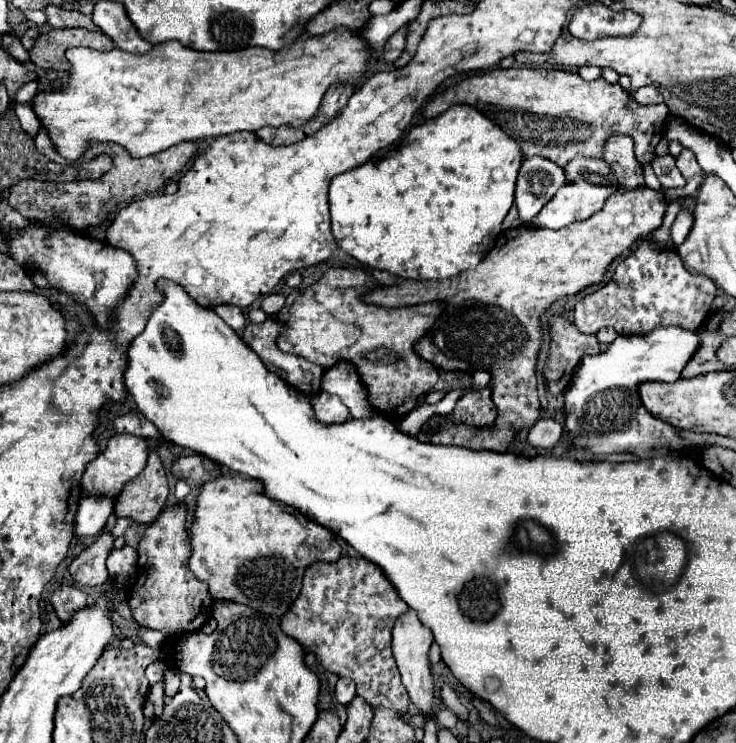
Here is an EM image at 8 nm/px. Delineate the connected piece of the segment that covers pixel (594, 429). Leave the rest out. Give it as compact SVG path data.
M664 327L654 329L652 333L644 337L618 337L614 343L608 345L606 351L598 355L586 355L570 383L570 387L564 391L564 415L566 415L566 429L570 437L572 449L584 449L592 455L610 455L610 453L634 453L640 459L650 459L658 455L668 455L670 451L678 451L686 445L686 439L680 435L680 429L672 427L666 421L656 419L648 409L642 405L638 387L646 381L662 381L662 383L674 383L680 379L680 373L692 353L698 349L700 341L696 333L678 329L678 327Z

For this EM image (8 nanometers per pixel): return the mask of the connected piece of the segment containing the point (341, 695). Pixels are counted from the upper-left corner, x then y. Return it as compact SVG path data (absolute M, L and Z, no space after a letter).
M340 677L338 683L336 683L336 699L342 703L342 705L348 705L356 695L356 685L354 681L348 681L346 677Z

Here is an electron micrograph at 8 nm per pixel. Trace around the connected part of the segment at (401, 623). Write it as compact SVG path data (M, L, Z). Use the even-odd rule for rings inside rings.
M414 611L404 613L392 629L392 651L394 651L398 671L402 675L402 683L410 695L410 701L424 715L432 715L432 699L434 699L434 679L432 679L432 671L430 671L430 661L428 661L428 651L430 651L432 641L434 641L432 631L426 629L418 621L418 615Z

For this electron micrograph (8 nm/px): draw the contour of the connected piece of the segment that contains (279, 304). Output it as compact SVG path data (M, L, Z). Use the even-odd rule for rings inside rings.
M266 295L264 299L262 299L262 309L268 313L268 315L276 315L282 307L284 307L284 301L286 301L286 297L284 295Z

